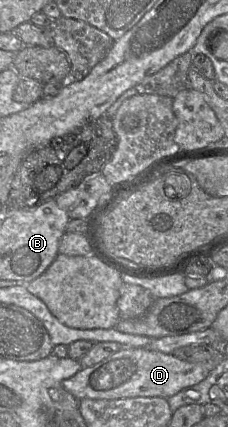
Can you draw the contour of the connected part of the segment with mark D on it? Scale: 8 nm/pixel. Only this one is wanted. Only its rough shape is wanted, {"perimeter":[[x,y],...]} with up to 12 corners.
{"perimeter":[[123,347],[64,379],[76,399],[169,397],[211,370]]}

